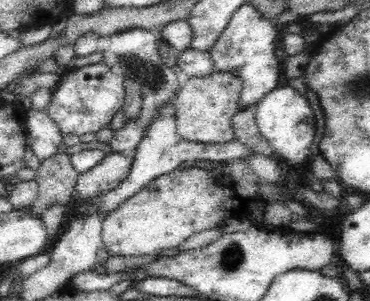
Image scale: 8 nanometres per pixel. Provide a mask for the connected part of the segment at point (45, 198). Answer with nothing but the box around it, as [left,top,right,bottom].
[29,152,79,220]

